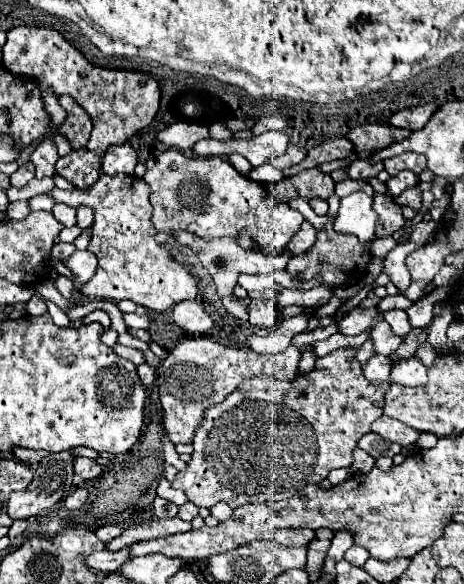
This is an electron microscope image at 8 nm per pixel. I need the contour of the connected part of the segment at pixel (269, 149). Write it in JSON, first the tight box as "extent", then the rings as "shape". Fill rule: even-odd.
{"extent":[192,131,288,167],"shape":[[[268,131],[262,133],[258,137],[250,137],[250,139],[226,139],[226,141],[218,141],[212,137],[206,137],[204,141],[198,141],[192,147],[194,155],[220,155],[220,157],[228,157],[232,153],[240,153],[244,155],[254,167],[266,163],[268,159],[282,155],[286,151],[288,145],[288,135],[286,133],[278,133],[278,131]]]}

